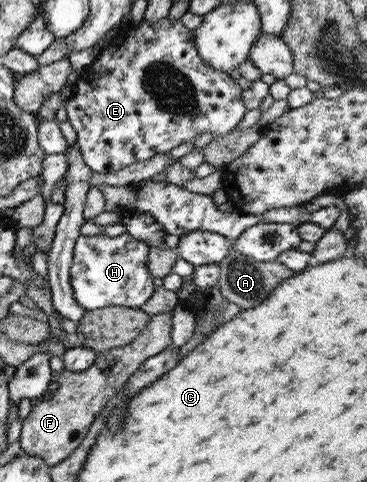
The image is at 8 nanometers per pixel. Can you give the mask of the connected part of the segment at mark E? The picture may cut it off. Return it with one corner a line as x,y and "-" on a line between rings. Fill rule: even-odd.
165,17
165,18
161,18
160,20
157,20
155,24
149,24
149,22
144,22
142,20
140,24
136,26
127,27
123,25
121,29
118,31
114,40
106,46
106,49
100,51
98,56
78,75
76,82
74,82
72,86
72,93
69,99
65,102
66,120
71,124
72,128
76,132
76,136
77,136
76,144
78,146
78,149
80,150
80,156
82,156
82,162
84,162
84,164
86,164
86,166
88,166
88,168
91,169
91,173
99,173
99,174
114,173
122,168
125,168
125,166
132,165
138,162
143,162
148,158
152,158
152,156
155,156
156,154
167,153
172,148
174,148
174,146
178,146
190,140
194,140
194,136
196,136
196,134
200,134
201,132
208,132
208,133
211,132
215,136
227,135
228,132
230,132
234,128
234,126
236,126
236,124
240,122
240,119
242,118
242,116
244,116
244,113
246,112
245,106
243,105
240,96
242,90
227,75
226,72
220,72
219,70
214,70
213,68
210,68
206,63
202,62
202,59
199,57
199,54
197,53
197,50
194,48
193,42
191,41
192,39
193,39
193,32
191,32
191,30
188,30
185,26
182,26
182,23
178,19
176,19
176,21
172,21
172,23
169,23
167,17

